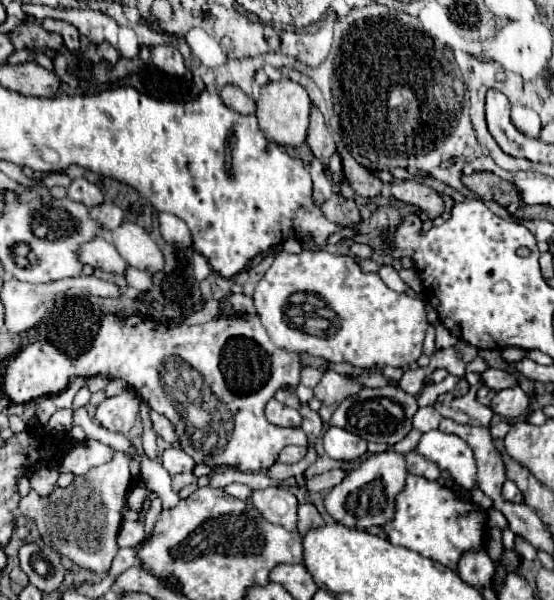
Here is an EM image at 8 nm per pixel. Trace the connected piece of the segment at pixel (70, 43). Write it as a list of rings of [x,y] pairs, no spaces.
[[[45,18],[43,20],[43,28],[47,32],[55,32],[65,40],[65,46],[71,52],[79,50],[79,30],[75,26],[71,26],[69,22],[61,22],[61,20],[53,20],[53,18]]]

